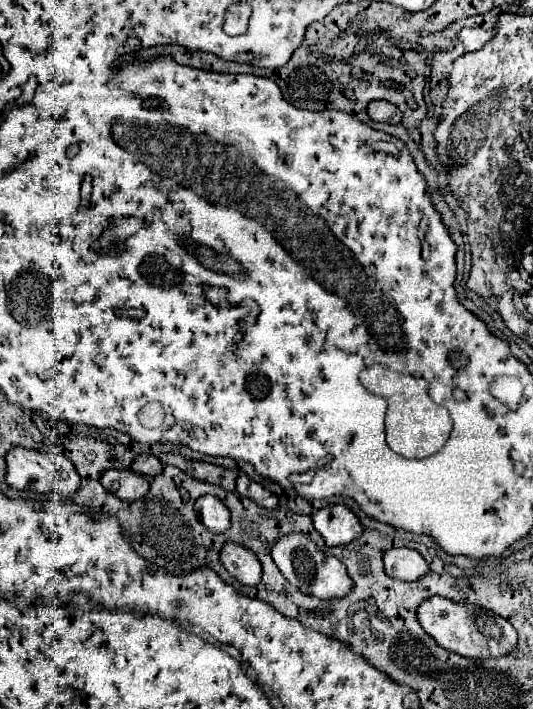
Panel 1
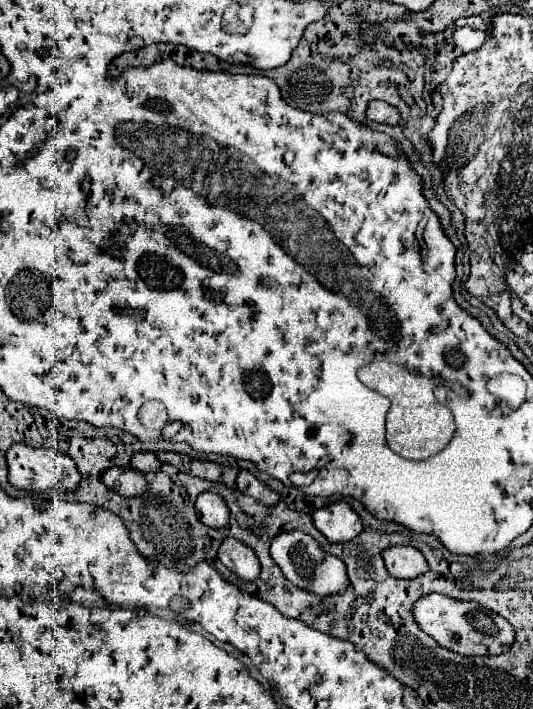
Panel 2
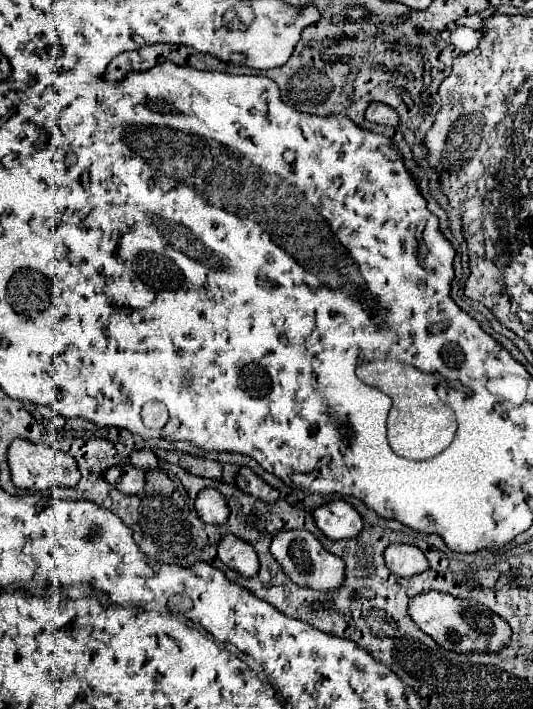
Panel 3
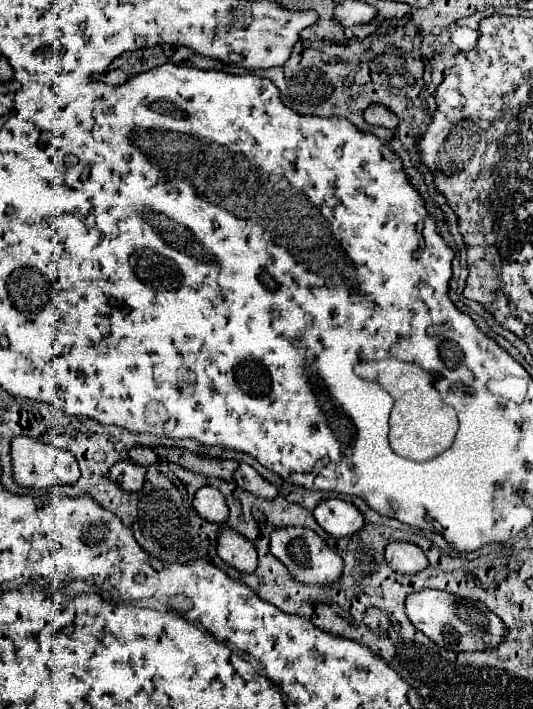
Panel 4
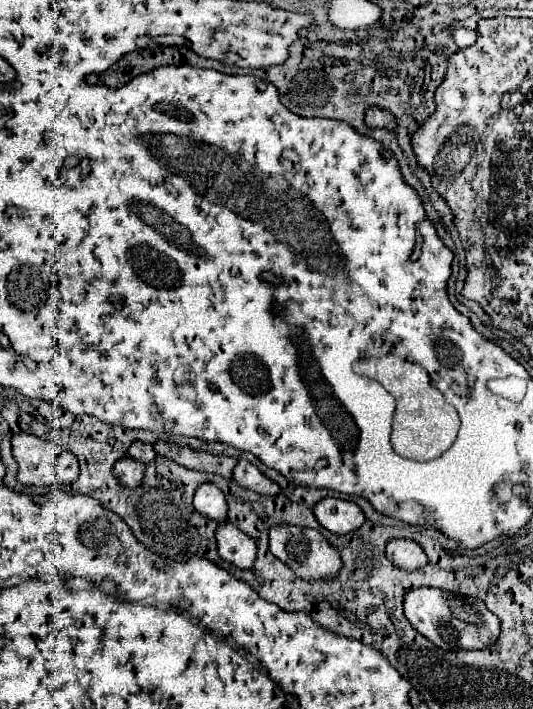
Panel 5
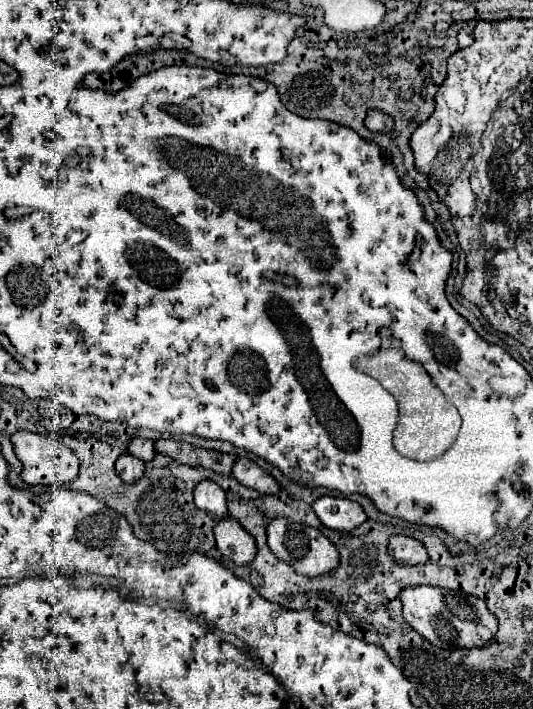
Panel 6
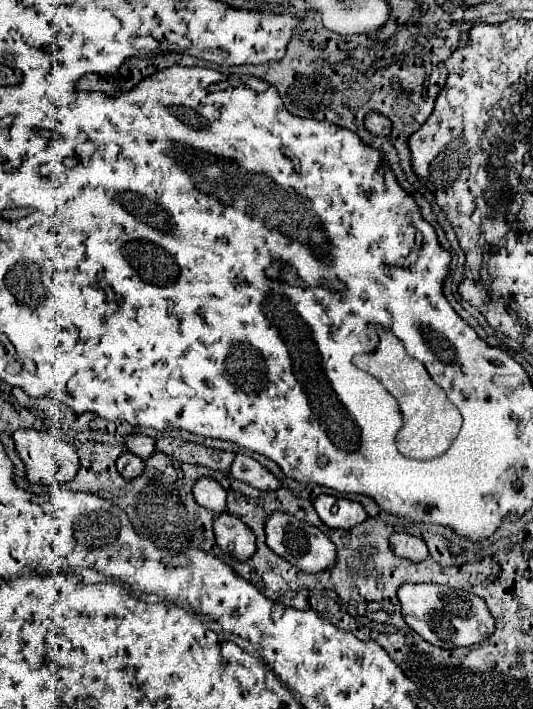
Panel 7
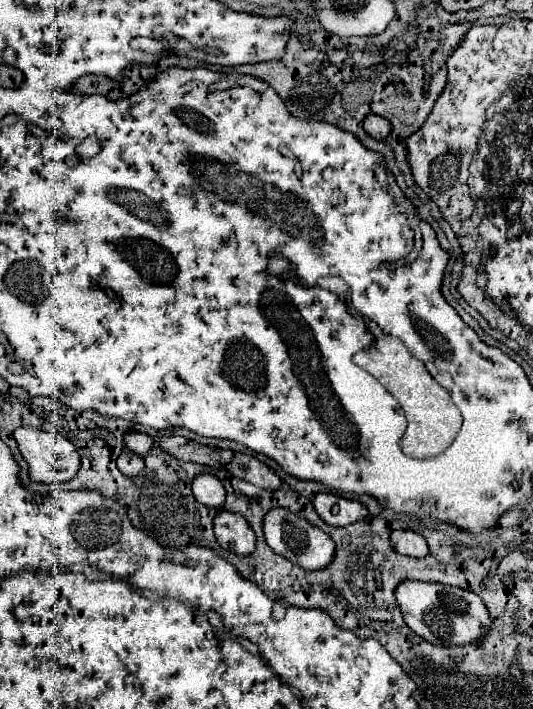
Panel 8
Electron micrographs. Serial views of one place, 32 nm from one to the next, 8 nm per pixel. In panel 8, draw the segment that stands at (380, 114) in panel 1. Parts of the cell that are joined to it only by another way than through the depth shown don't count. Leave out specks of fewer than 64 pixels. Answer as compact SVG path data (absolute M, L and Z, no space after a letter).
M368 114L364 118L364 130L376 138L376 140L386 140L388 134L390 134L390 124L388 120L384 120L382 116L376 116L376 114Z

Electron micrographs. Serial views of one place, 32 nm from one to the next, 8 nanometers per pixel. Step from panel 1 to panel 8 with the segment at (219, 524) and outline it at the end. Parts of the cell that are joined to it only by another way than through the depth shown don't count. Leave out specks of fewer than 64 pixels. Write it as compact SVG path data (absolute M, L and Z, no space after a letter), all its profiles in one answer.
M200 474L200 476L196 476L196 480L192 482L192 492L194 492L194 498L200 504L212 506L212 508L220 508L224 504L224 498L226 498L224 486L212 474Z

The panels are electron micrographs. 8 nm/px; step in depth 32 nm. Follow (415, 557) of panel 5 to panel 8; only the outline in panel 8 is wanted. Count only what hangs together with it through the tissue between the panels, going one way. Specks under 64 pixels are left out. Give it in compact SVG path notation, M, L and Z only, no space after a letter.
M394 530L390 534L390 542L392 542L392 548L402 556L422 558L428 554L428 544L426 544L424 536L416 534L412 530Z

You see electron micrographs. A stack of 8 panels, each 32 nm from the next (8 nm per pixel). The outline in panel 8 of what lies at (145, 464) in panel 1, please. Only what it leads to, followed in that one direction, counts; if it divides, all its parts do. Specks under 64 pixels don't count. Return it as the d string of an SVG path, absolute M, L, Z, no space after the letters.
M126 432L124 444L132 452L136 452L138 456L146 456L150 452L150 448L154 446L154 440L148 434L142 434L142 432Z

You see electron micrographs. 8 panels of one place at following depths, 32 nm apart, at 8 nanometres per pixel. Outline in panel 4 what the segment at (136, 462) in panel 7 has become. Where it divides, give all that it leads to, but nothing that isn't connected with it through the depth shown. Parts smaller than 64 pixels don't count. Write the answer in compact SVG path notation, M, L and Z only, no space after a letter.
M122 460L114 464L110 470L110 478L116 484L120 484L124 490L132 490L132 492L138 492L142 488L144 474L146 474L146 468L140 464L132 464L130 460Z

